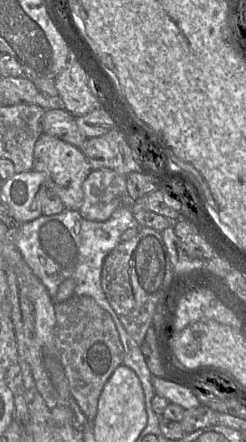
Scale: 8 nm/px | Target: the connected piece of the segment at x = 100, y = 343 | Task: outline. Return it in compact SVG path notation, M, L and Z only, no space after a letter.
M73 295L64 302L55 303L54 310L56 317L54 341L69 382L71 396L87 420L92 423L97 414L98 400L104 385L123 362L124 349L119 333L111 315L90 296Z

